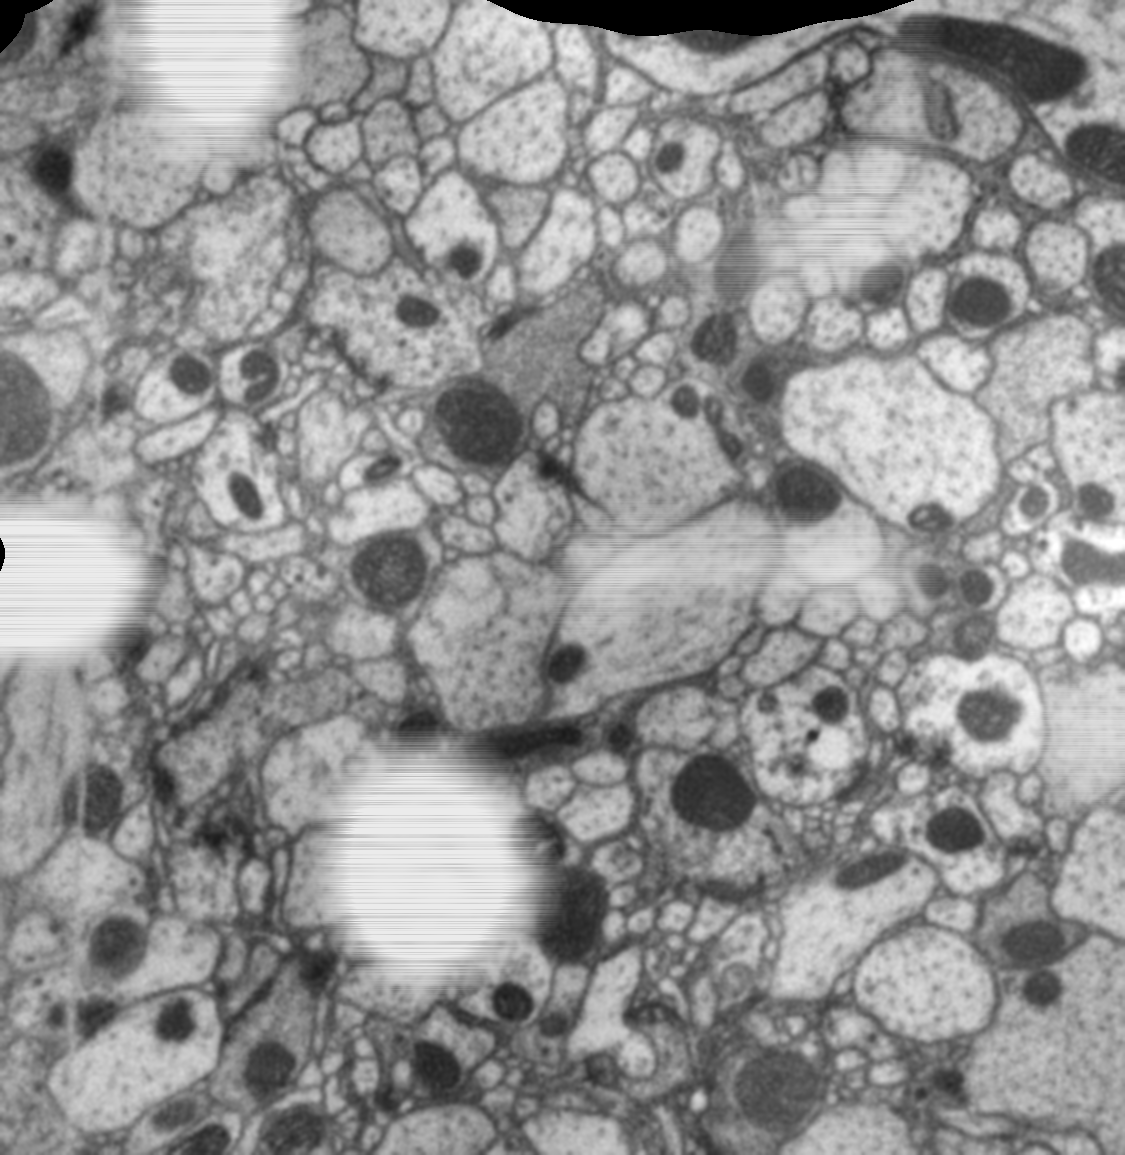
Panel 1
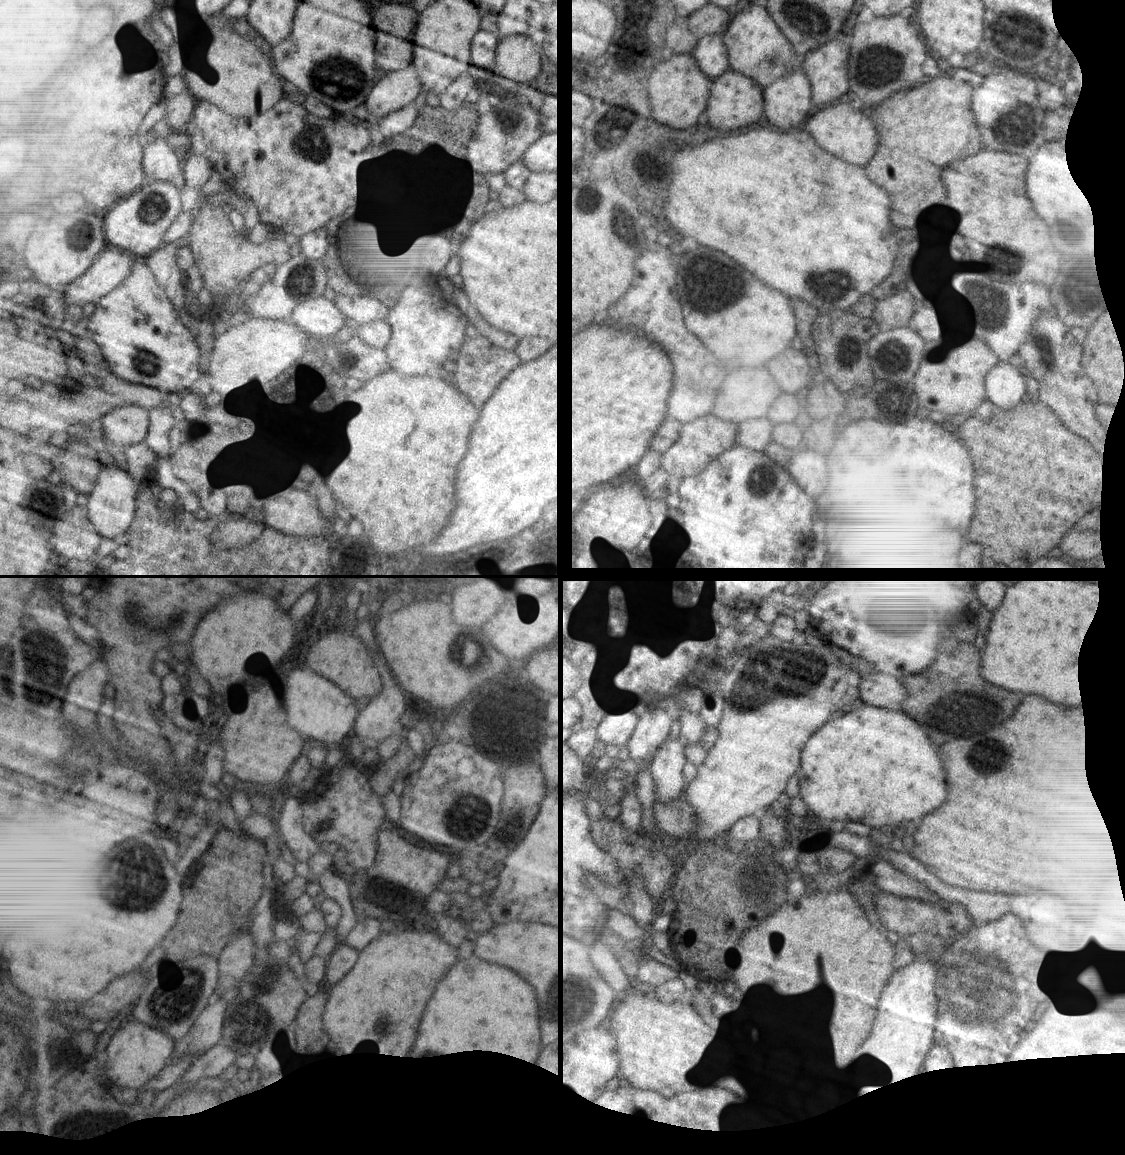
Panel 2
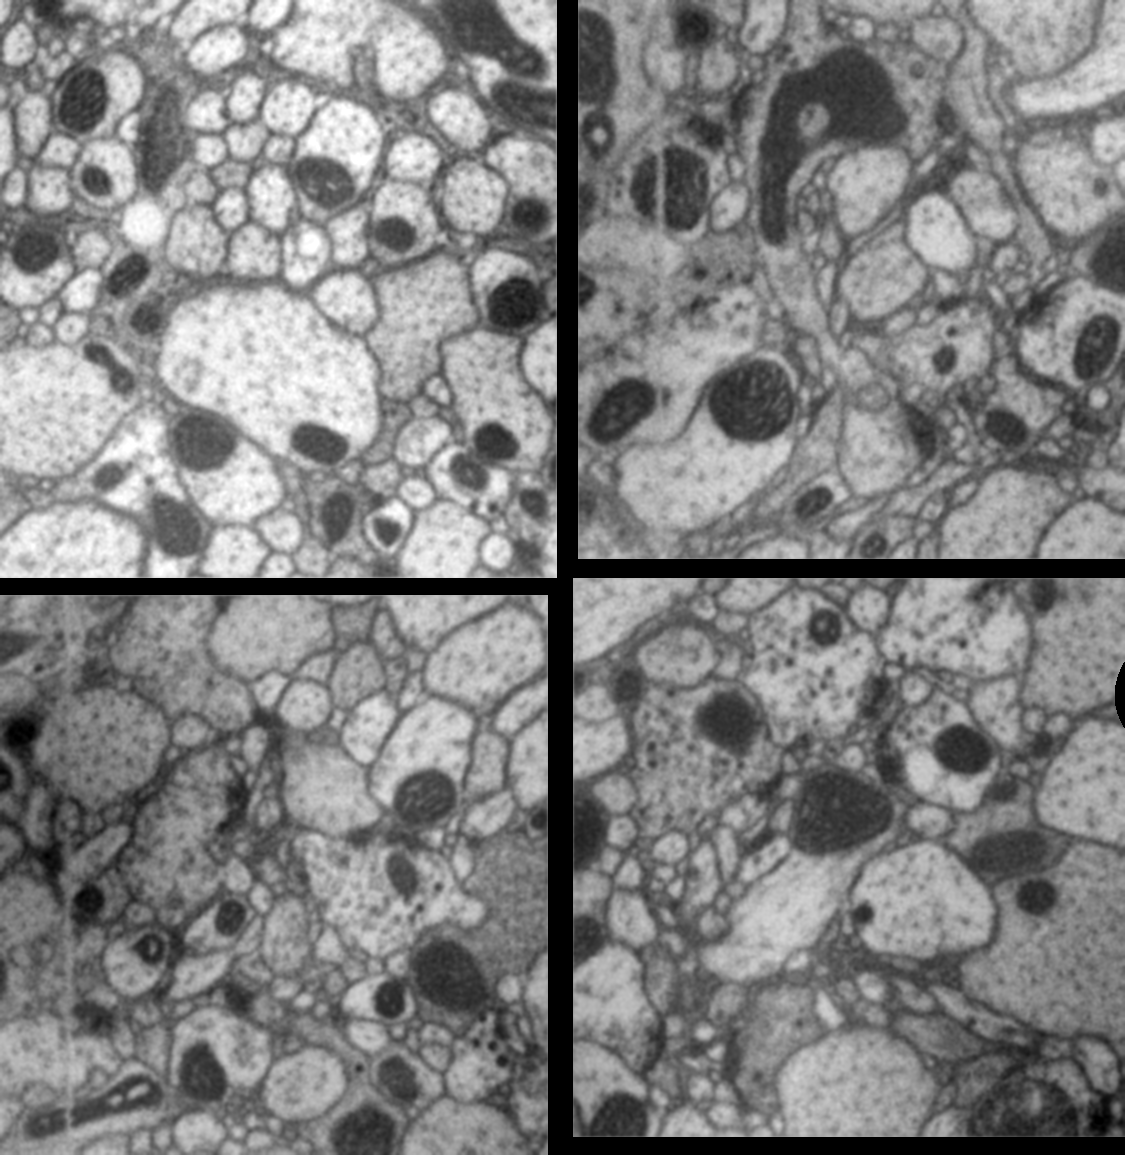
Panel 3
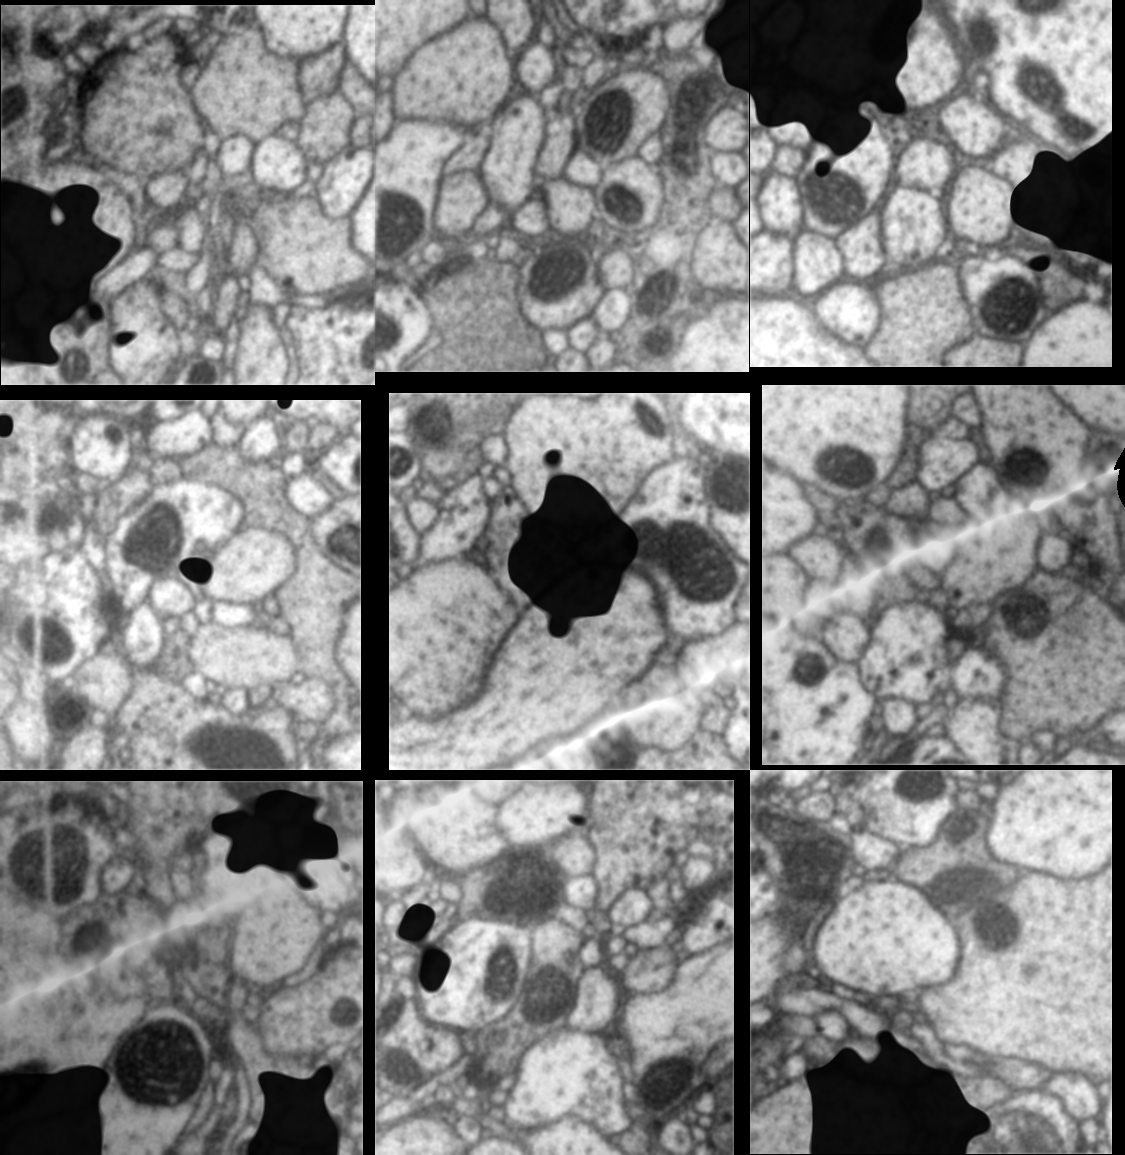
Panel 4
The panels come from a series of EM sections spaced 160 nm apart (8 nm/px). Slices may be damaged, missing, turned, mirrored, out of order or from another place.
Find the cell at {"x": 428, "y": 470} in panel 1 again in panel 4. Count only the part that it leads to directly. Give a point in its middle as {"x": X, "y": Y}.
{"x": 311, "y": 497}

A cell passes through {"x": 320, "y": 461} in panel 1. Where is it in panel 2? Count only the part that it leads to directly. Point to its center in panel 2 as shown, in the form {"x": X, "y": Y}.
{"x": 226, "y": 258}

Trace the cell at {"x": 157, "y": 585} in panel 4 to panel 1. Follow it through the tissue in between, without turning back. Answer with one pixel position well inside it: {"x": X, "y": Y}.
{"x": 214, "y": 576}

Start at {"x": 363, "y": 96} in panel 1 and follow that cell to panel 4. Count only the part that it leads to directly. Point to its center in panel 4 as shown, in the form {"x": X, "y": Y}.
{"x": 320, "y": 76}

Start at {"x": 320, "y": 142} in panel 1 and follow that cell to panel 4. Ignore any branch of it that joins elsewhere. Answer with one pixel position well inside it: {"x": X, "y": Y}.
{"x": 278, "y": 163}

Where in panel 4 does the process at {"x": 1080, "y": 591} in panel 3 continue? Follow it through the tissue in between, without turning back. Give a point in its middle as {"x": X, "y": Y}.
{"x": 1071, "y": 659}

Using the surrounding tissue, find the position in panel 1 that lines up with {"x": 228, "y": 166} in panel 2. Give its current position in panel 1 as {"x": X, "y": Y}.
{"x": 342, "y": 327}

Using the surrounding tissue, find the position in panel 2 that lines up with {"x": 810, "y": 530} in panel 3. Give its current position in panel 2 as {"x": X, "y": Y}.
{"x": 189, "y": 1009}

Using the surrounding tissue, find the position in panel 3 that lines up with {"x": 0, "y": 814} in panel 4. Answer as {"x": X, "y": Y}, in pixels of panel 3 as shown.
{"x": 614, "y": 143}

